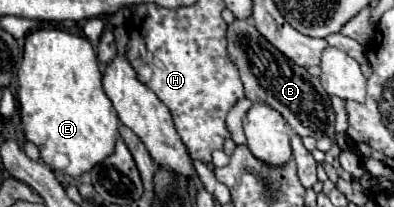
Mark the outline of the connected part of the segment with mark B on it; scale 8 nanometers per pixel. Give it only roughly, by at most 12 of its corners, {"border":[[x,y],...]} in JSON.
{"border":[[250,21],[228,25],[246,97],[336,137],[330,95]]}

